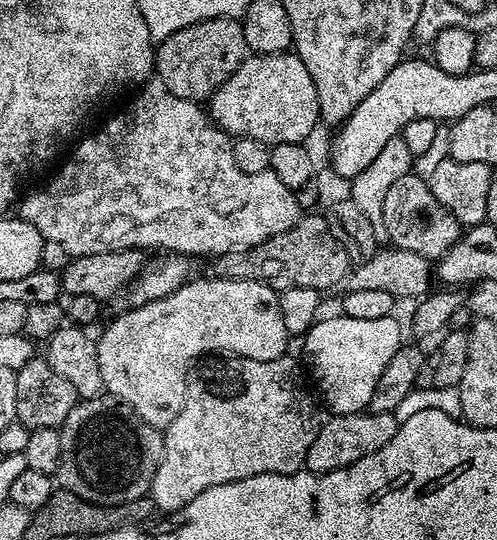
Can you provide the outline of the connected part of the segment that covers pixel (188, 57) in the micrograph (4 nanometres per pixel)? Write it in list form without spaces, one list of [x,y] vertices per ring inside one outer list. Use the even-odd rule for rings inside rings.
[[[234,17],[206,19],[174,31],[167,39],[155,46],[155,76],[171,93],[187,101],[204,103],[212,93],[238,71],[238,67],[249,56],[243,24]]]

